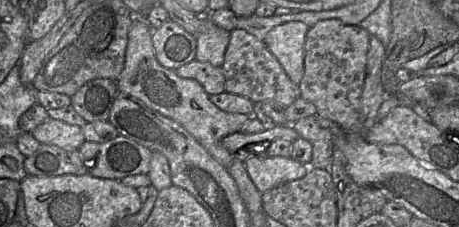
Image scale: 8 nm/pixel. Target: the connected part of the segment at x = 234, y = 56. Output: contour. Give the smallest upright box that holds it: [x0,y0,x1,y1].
[221,29,300,108]

